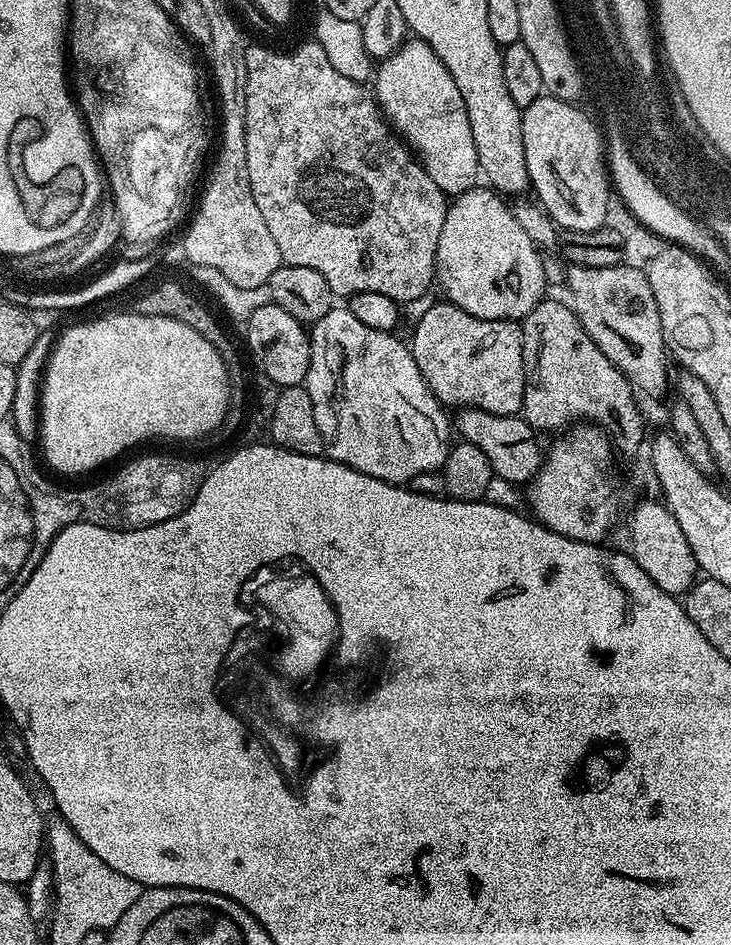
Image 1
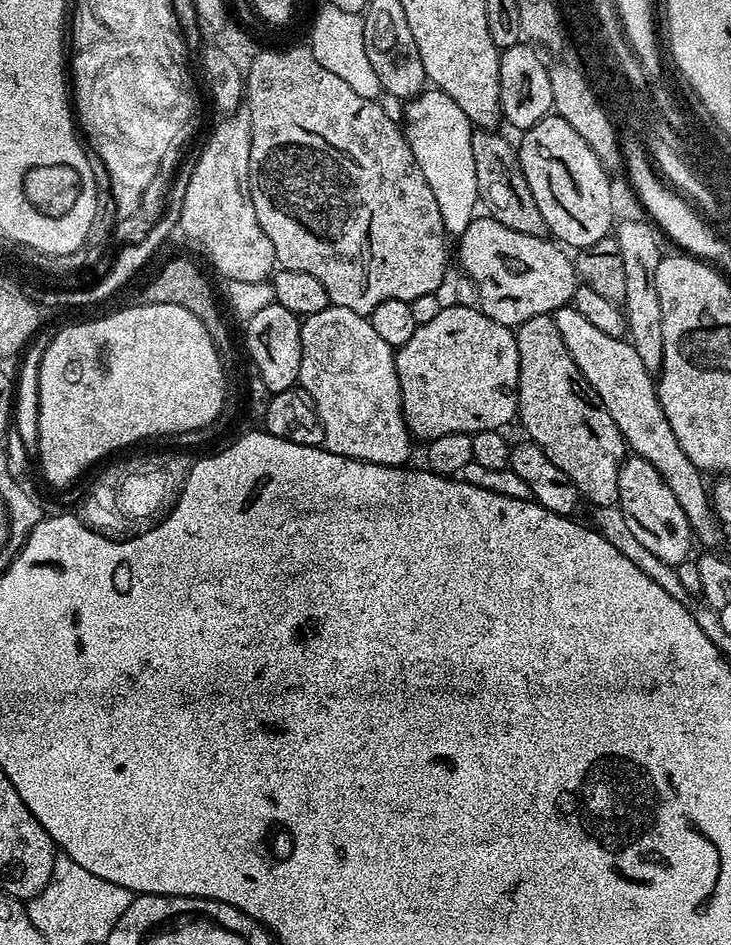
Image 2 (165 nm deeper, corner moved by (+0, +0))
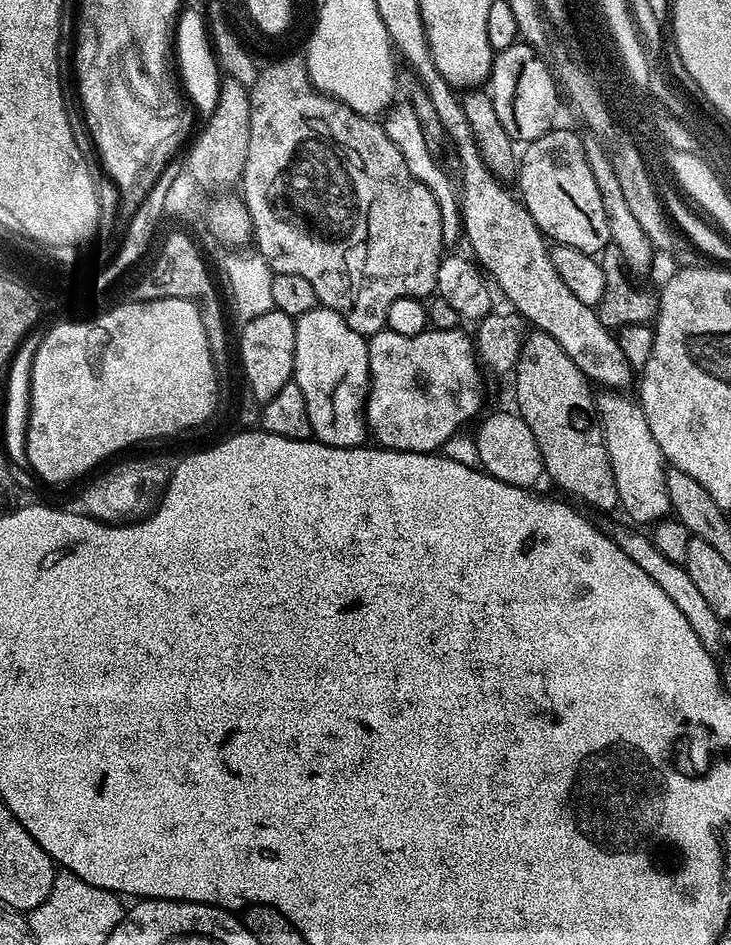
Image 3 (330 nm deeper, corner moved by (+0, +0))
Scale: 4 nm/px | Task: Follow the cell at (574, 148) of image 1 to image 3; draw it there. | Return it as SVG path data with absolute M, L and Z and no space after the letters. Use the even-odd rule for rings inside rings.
M561 126L553 127L542 138L531 141L518 160L518 196L534 222L549 241L565 244L589 254L599 254L608 247L612 235L598 194L598 182L586 162L584 140Z

